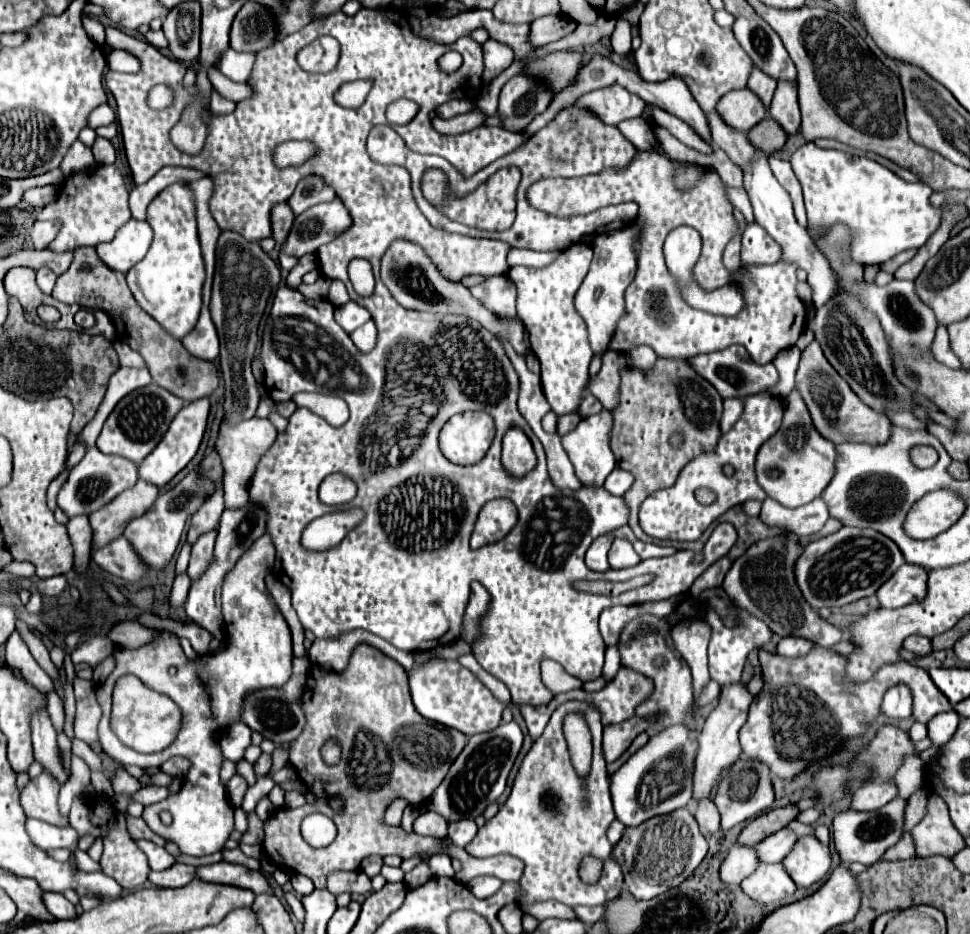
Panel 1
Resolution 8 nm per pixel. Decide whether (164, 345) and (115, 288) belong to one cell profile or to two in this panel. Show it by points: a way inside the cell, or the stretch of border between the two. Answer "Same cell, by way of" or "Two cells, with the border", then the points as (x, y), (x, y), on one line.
Same cell, by way of (137, 320)

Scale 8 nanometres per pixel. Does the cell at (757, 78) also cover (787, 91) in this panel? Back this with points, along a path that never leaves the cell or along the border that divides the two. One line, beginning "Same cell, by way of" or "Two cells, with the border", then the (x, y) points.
Two cells, with the border (768, 108), (770, 106), (772, 97), (776, 92), (778, 81)

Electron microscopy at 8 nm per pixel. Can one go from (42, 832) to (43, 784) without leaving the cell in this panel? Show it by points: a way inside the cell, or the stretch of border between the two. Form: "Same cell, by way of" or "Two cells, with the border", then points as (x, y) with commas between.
Two cells, with the border (27, 818), (39, 819), (45, 821), (46, 823), (57, 825), (58, 827), (71, 826)

